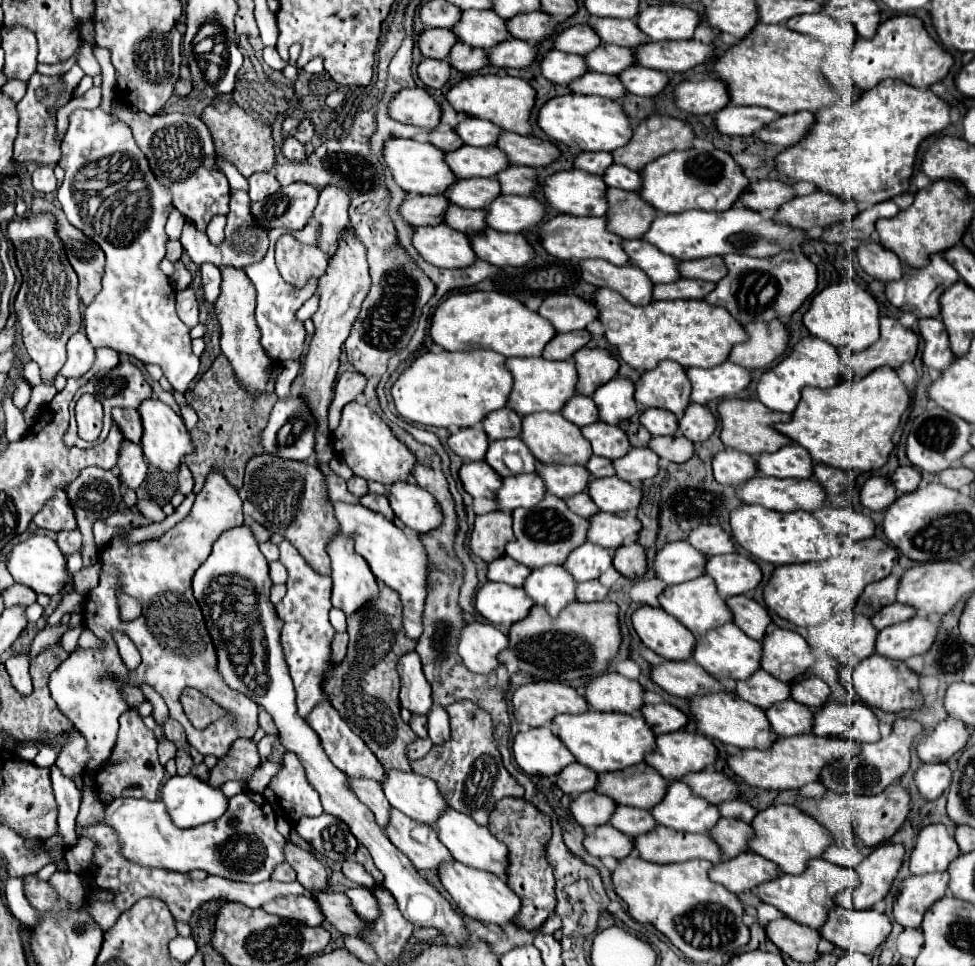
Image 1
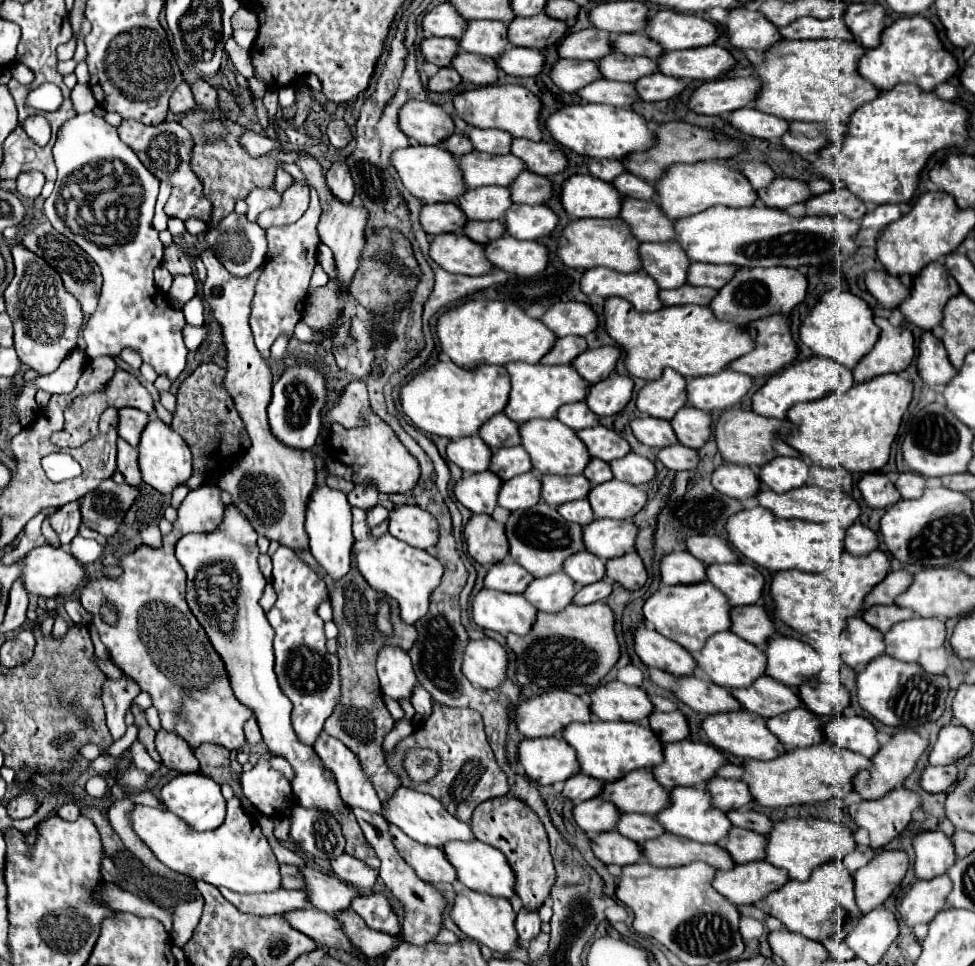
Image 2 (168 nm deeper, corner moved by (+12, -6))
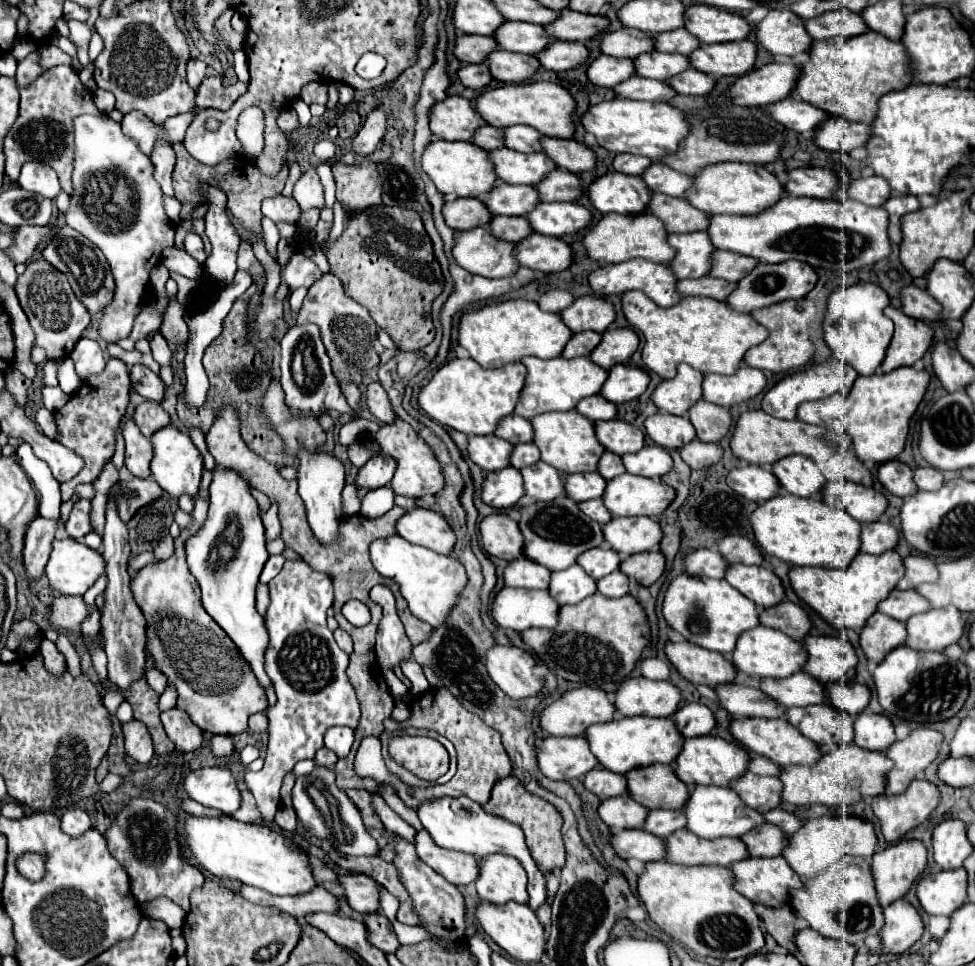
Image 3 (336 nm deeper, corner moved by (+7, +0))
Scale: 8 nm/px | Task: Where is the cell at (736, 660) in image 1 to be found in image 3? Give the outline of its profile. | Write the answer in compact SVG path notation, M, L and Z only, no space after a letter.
M754 627L750 631L744 631L738 641L736 641L736 647L732 651L732 665L736 667L738 673L742 675L756 675L760 679L766 679L766 677L788 677L796 671L800 671L800 667L804 665L806 661L806 653L802 649L802 645L794 639L790 639L788 635L780 633L778 629L770 629L770 627Z

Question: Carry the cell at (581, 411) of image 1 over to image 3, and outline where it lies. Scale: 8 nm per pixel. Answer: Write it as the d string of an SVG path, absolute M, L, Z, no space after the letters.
M592 395L582 399L576 405L576 411L584 417L588 417L590 421L606 421L606 419L614 419L616 415L616 405L606 401L602 395Z

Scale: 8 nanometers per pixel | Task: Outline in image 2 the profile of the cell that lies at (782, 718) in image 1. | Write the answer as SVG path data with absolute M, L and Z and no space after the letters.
M805 707L785 711L777 717L771 717L767 721L767 727L769 727L771 733L775 733L779 737L779 741L789 751L799 749L799 747L819 745L825 739L821 717L813 715Z

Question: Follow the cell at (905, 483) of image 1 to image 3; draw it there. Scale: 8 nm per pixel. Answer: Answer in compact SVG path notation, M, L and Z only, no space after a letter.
M918 467L914 471L914 483L920 491L936 491L942 487L944 477L942 477L942 471L934 467Z

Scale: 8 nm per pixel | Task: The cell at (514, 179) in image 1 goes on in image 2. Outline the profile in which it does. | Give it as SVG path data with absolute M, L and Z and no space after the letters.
M523 171L513 185L509 187L515 203L527 205L543 205L553 197L553 185L547 177L541 177L531 171Z

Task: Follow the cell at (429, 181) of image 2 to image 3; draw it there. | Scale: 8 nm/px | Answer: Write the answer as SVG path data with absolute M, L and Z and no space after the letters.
M432 141L422 153L420 167L446 199L482 197L496 183L496 175L492 171L490 161L488 161L488 153L484 149L472 145L472 143Z

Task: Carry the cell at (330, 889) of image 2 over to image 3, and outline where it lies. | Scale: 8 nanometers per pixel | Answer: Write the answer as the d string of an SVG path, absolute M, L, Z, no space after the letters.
M342 873L338 875L338 881L344 889L344 897L348 899L348 905L358 913L374 913L380 909L378 903L378 887L376 881L368 875L360 873Z

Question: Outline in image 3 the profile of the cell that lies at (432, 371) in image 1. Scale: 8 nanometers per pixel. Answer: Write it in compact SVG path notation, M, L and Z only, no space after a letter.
M454 359L440 367L434 377L420 389L420 409L444 427L452 427L466 435L490 435L498 421L514 411L518 395L524 387L526 367L508 363L500 369L484 369L474 359Z

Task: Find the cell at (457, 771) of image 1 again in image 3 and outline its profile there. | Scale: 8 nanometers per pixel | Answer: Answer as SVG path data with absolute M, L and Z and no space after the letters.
M436 689L436 693L428 691L420 697L414 697L410 701L410 705L412 705L410 719L404 721L404 723L396 723L392 719L386 719L384 721L386 731L398 731L398 729L404 729L404 727L420 727L420 729L430 729L430 731L436 731L436 733L444 735L456 747L458 771L446 785L432 785L432 787L410 787L410 785L398 781L398 777L394 777L394 773L390 773L392 775L390 785L396 789L400 799L412 809L416 809L420 805L420 801L434 799L434 797L444 797L444 795L448 795L448 797L466 795L472 801L484 805L490 799L490 791L496 785L496 781L506 779L506 777L512 775L510 759L504 751L504 745L502 745L500 735L496 733L496 729L486 725L482 719L478 719L468 709L464 709L458 703L458 699L452 697L452 693L448 689Z

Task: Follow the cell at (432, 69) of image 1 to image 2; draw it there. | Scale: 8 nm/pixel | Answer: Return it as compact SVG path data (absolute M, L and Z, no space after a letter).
M445 67L445 69L439 69L437 75L429 79L429 91L445 93L455 89L459 83L461 83L461 75L453 67Z

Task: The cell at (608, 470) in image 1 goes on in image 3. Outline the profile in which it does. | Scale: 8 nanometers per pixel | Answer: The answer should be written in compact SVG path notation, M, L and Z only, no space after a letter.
M604 451L604 455L600 457L600 463L598 463L598 473L600 473L606 481L610 481L610 479L622 475L624 471L626 471L626 469L624 469L624 465L622 465L620 455L610 453L610 451Z

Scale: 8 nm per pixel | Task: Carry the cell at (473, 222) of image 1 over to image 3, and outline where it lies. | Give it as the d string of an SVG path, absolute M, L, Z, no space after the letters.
M506 215L492 217L488 229L490 233L494 233L494 237L510 243L518 243L532 233L526 217L506 217Z

